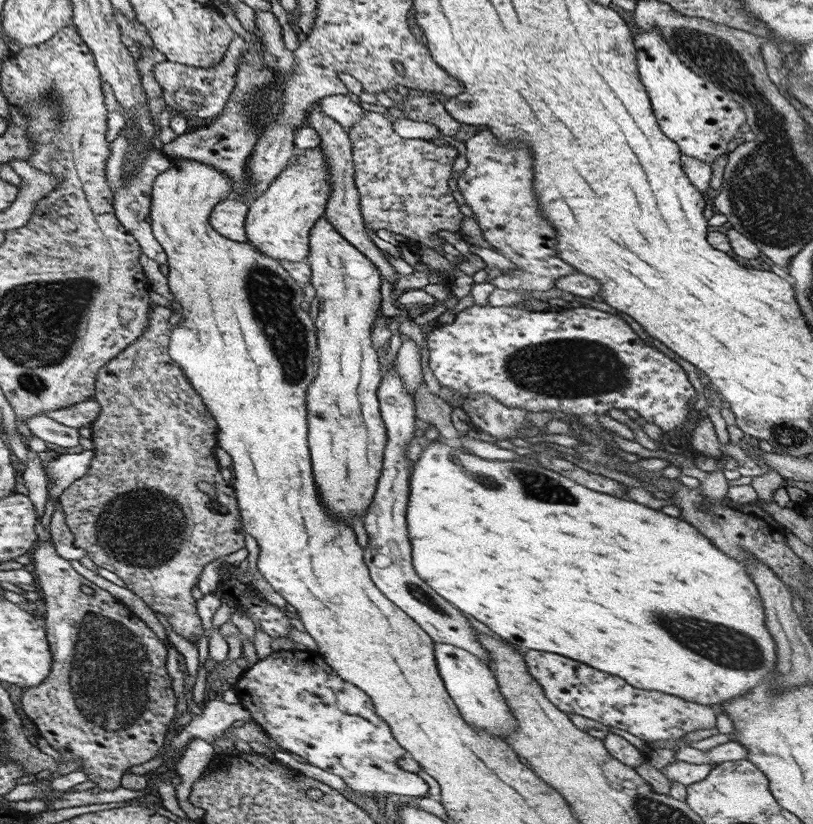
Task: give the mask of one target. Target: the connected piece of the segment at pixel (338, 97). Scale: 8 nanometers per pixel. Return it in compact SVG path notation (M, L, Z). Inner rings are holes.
M331 94L319 99L319 110L333 118L344 131L351 128L363 115L363 108L357 105L355 98L343 94Z

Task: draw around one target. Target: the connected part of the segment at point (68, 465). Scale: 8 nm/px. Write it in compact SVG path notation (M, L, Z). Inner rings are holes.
M83 450L79 454L58 454L43 464L47 478L51 480L51 485L46 487L49 499L46 500L44 511L47 516L55 510L55 502L58 502L61 492L87 472L92 456L92 450Z

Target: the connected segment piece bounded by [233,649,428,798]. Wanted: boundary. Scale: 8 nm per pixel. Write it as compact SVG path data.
M271 651L267 658L253 663L238 677L233 690L237 702L279 747L339 776L351 790L418 798L428 792L427 784L417 773L405 771L397 765L397 760L404 757L405 749L395 741L389 725L375 714L371 699L356 686L339 678L317 651Z

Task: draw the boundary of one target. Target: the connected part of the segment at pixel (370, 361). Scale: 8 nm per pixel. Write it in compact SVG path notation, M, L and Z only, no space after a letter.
M325 216L317 218L308 234L309 252L305 258L310 268L310 283L318 300L315 325L319 362L315 378L306 393L308 423L307 445L311 460L313 481L319 497L330 516L347 522L351 515L364 517L371 504L377 479L381 474L382 453L386 444L386 428L380 418L377 387L380 382L380 363L371 340L371 327L377 317L381 294L380 276L375 265L351 246L335 230Z

